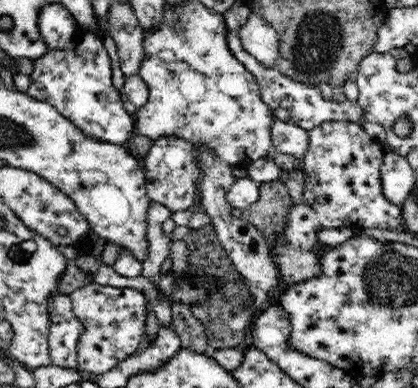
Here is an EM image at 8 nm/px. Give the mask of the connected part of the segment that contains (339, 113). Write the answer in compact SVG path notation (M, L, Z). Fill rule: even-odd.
M228 30L229 49L233 55L250 71L255 77L260 87L260 96L262 100L272 111L274 118L281 119L284 122L298 125L304 130L310 130L314 126L322 124L329 120L344 120L361 124L365 118L365 112L357 102L348 100L336 102L326 100L320 89L304 85L301 82L290 80L274 67L266 68L255 56L252 56L243 46L240 37Z

